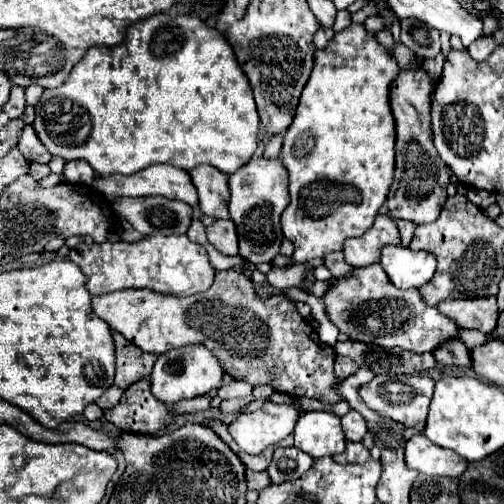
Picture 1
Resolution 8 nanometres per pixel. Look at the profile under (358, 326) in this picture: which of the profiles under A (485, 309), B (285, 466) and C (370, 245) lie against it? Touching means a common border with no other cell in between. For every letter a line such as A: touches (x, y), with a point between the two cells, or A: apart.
A: touches (449, 317)
B: apart
C: touches (365, 265)

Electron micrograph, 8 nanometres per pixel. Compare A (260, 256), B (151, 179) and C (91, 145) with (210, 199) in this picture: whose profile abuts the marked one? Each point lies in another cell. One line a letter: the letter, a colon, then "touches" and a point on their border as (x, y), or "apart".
A: touches (228, 197)
B: touches (194, 186)
C: touches (211, 165)

